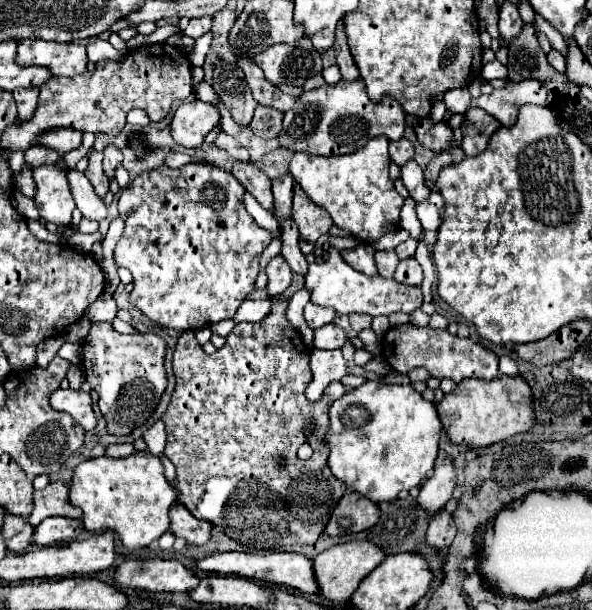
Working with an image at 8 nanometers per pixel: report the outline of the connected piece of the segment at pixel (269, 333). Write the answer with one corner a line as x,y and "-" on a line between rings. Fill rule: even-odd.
272,299
272,311
260,323
236,323
226,337
226,345
214,355
202,351
194,331
184,331
172,355
176,389
162,417
168,435
164,453
176,467
174,487
180,491
178,501
198,519
224,527
224,533
234,541
260,551
286,549
294,543
314,545
324,533
336,503
346,493
346,483
330,473
326,461
330,447
324,439
330,429
330,405
346,393
346,387
332,383
326,387
320,401
310,403
306,399
304,389
312,379
310,353
302,339
296,339
294,327
286,321
286,305
288,301
-
310,415
318,427
310,439
304,439
302,425
-
302,443
314,449
312,457
306,461
298,457
298,447

